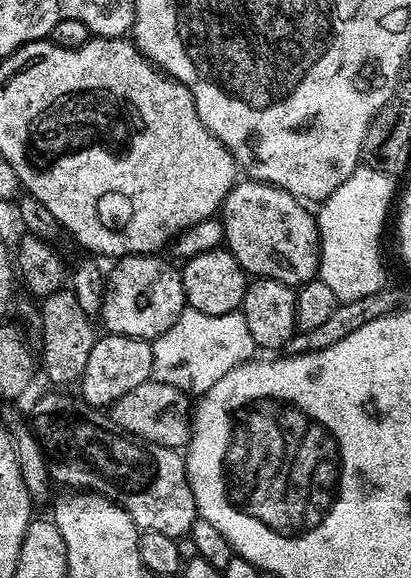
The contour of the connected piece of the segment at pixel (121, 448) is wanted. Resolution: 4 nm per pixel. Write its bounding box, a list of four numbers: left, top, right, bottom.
[31,394,199,538]

